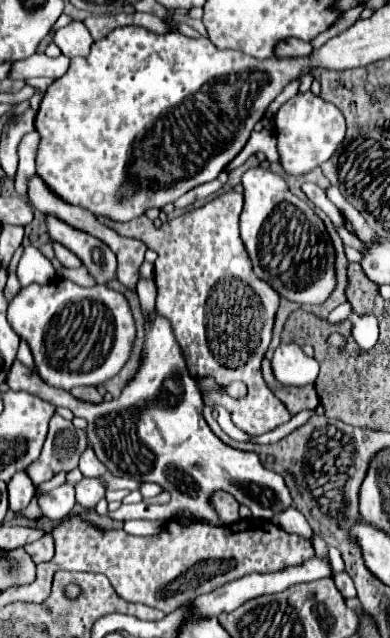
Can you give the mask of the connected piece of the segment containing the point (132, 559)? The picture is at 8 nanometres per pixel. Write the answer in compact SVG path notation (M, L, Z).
M80 515L66 517L52 529L56 555L48 563L36 565L36 581L24 585L24 601L44 603L50 595L52 577L60 569L102 573L114 591L128 603L142 603L164 613L194 601L198 595L210 593L220 585L250 573L274 573L292 565L300 565L314 555L314 547L300 535L286 533L268 521L238 521L232 525L212 527L204 521L182 525L176 517L168 519L160 533L150 537L130 535L124 529L100 529Z

